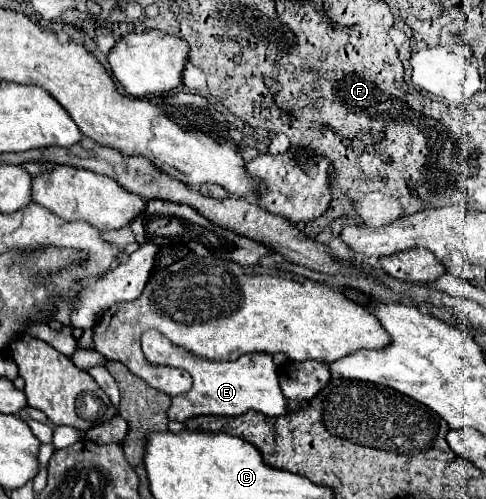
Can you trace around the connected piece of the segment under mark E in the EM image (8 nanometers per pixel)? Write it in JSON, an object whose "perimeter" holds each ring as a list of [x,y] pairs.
{"perimeter":[[[157,330],[145,332],[145,336],[141,338],[141,346],[143,346],[145,356],[153,364],[169,364],[175,368],[183,368],[193,378],[193,386],[189,392],[183,392],[171,398],[171,406],[167,408],[167,420],[185,422],[187,418],[193,418],[199,414],[241,416],[247,410],[257,410],[265,416],[287,414],[287,398],[281,392],[277,366],[271,354],[245,354],[237,360],[215,362],[207,358],[197,358],[195,354],[183,350],[181,346],[173,346]]]}

